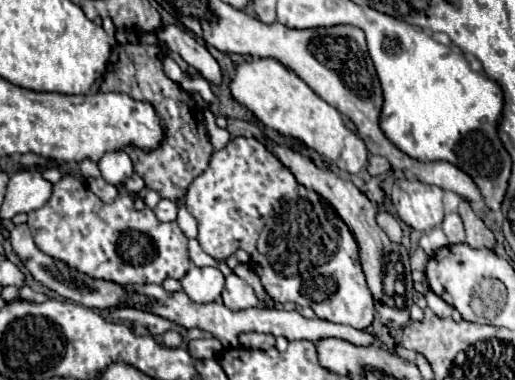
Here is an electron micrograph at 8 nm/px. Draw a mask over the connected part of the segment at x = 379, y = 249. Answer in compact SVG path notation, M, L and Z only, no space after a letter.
M266 139L264 145L278 157L278 161L288 167L294 177L298 179L300 185L308 187L308 189L314 189L316 193L320 193L326 201L332 203L332 207L338 211L338 215L342 217L342 221L348 225L348 229L352 231L356 243L358 243L358 249L360 249L360 263L362 263L362 271L366 275L366 283L372 291L372 297L374 297L374 303L376 303L376 313L378 313L378 319L382 325L390 327L390 329L396 329L396 327L402 327L408 319L410 319L410 313L408 309L400 309L396 305L386 305L384 303L384 293L382 293L382 277L384 277L384 255L386 253L398 253L402 263L404 263L404 269L406 269L406 275L410 275L410 265L408 265L408 251L402 243L392 243L388 239L388 235L384 233L382 227L378 227L376 223L376 205L352 183L352 181L346 181L342 177L338 177L336 173L332 171L326 171L326 169L320 169L312 163L310 157L306 157L304 153L300 151L294 151L292 147L286 147L282 143L274 143L272 139Z

